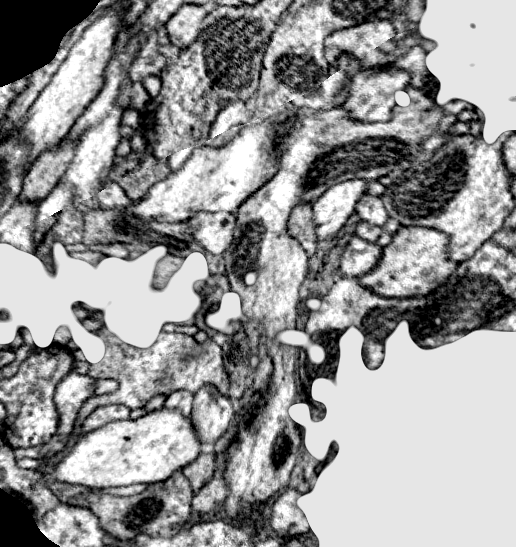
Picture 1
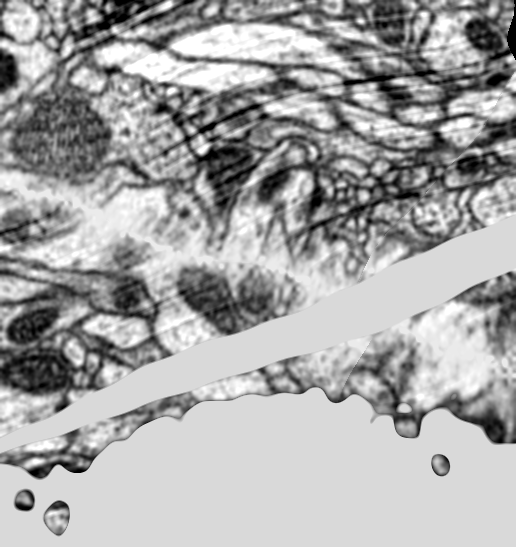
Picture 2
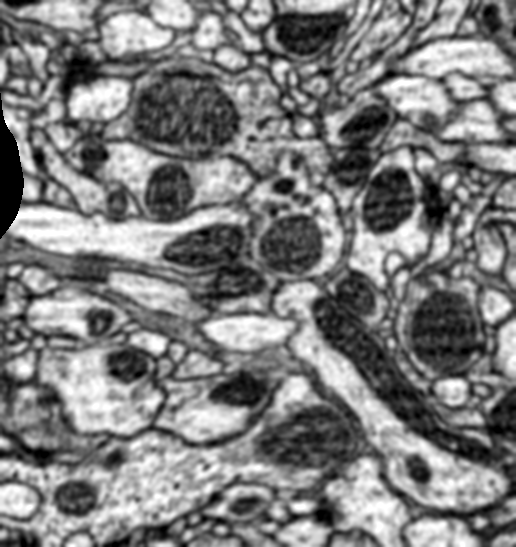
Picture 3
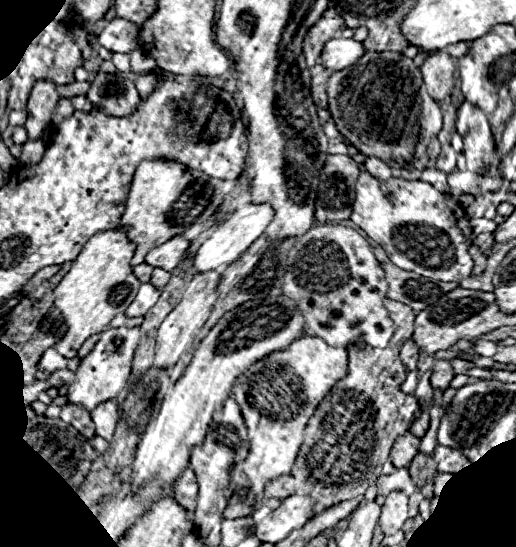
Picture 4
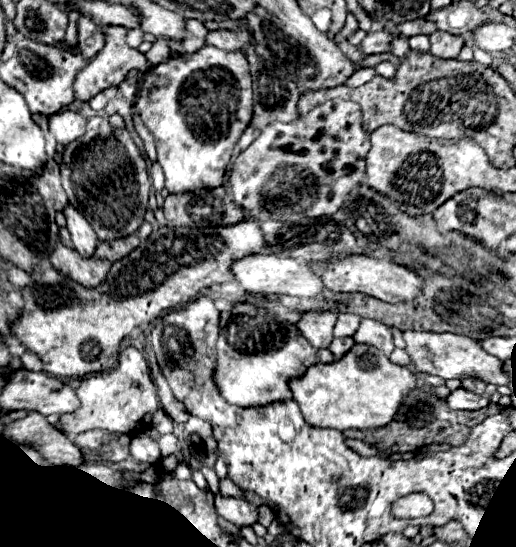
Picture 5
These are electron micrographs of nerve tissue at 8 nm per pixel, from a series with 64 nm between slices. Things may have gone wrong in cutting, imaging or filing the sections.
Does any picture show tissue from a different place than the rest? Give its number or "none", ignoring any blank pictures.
none

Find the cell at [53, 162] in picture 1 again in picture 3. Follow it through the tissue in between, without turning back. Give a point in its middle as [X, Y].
[464, 88]

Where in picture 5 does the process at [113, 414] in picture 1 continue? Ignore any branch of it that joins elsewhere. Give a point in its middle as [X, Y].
[64, 127]

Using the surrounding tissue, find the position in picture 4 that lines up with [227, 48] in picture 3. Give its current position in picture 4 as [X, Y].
[407, 459]

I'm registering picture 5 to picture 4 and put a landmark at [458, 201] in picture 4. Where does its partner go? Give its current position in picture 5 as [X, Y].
[145, 82]

